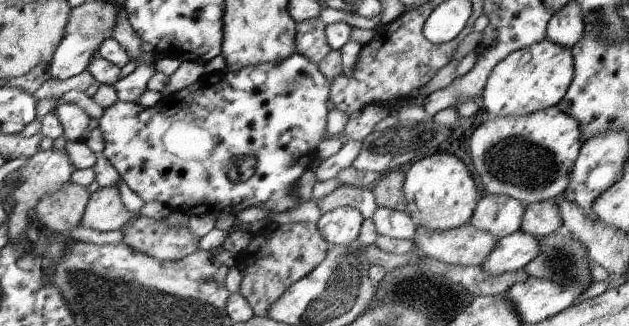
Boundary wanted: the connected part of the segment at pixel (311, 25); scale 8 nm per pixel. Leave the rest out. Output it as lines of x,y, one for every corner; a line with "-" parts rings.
317,18
294,24
294,53
317,65
329,52
323,23

